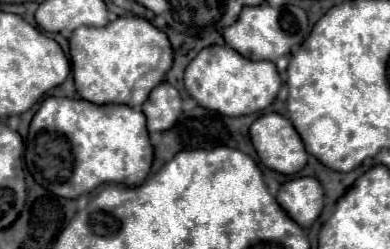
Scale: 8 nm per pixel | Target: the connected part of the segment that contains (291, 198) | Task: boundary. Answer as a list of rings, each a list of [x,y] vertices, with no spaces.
[[[297,177],[281,185],[279,205],[301,227],[311,227],[323,211],[323,187],[315,177]]]

